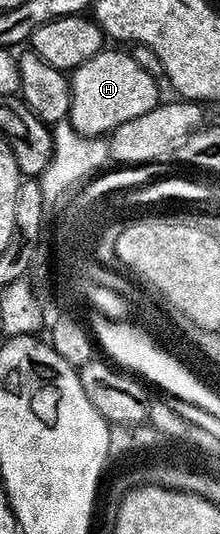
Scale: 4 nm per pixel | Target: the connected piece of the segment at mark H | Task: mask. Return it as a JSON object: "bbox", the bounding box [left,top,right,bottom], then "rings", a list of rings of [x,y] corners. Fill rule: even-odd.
{"bbox":[69,49,161,137],"rings":[[[104,49],[70,76],[72,107],[69,120],[77,133],[107,137],[126,122],[145,116],[161,103],[157,79],[141,69],[130,53]]]}

